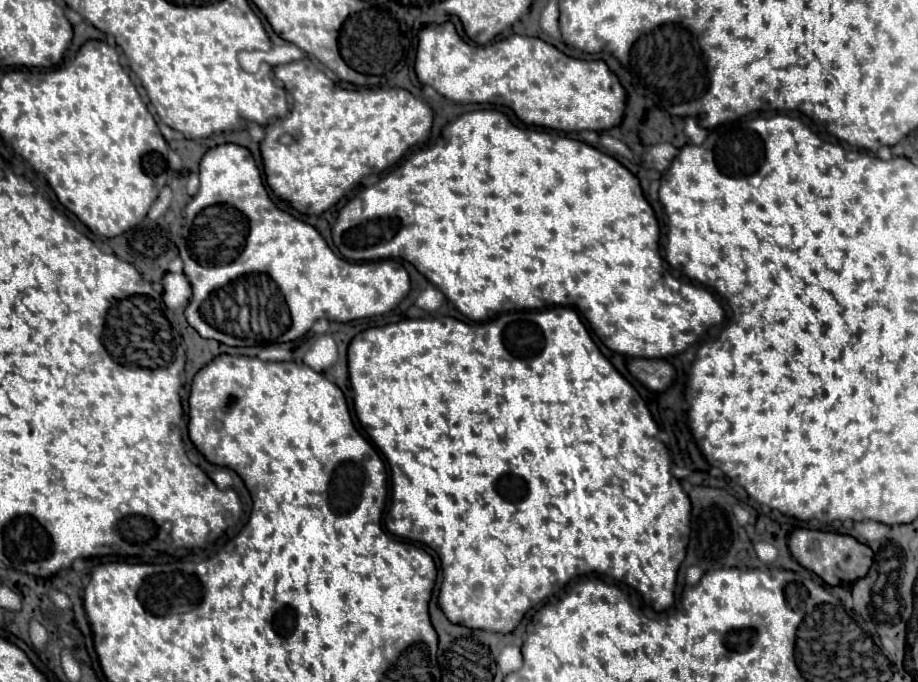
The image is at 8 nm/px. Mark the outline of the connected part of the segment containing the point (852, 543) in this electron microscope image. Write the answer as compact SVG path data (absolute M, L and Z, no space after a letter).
M799 528L789 536L789 550L791 556L807 570L815 572L825 584L829 586L847 586L853 584L857 578L863 578L873 562L873 550L851 536L841 536L835 532L819 532Z

